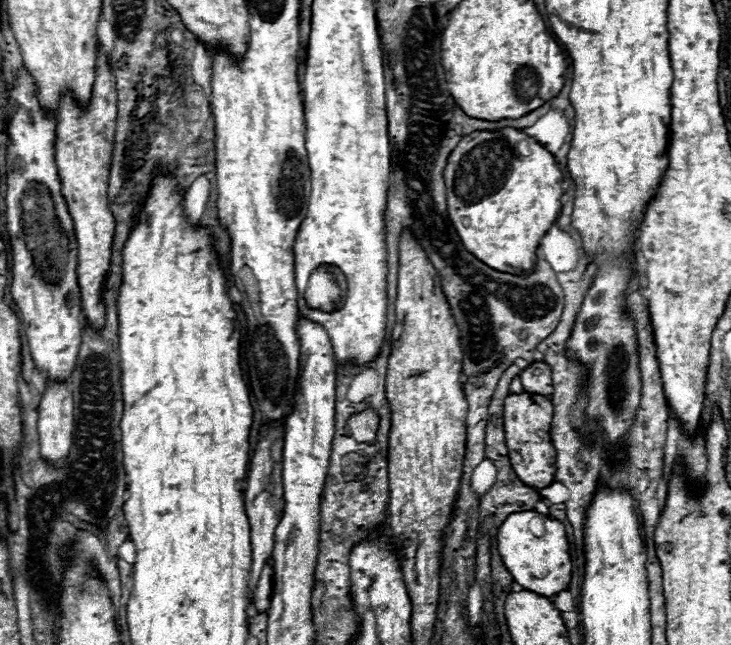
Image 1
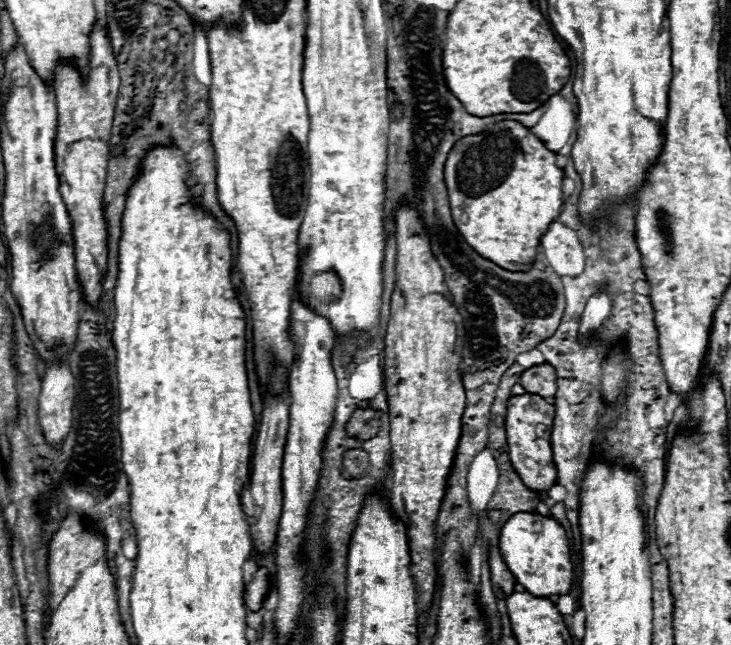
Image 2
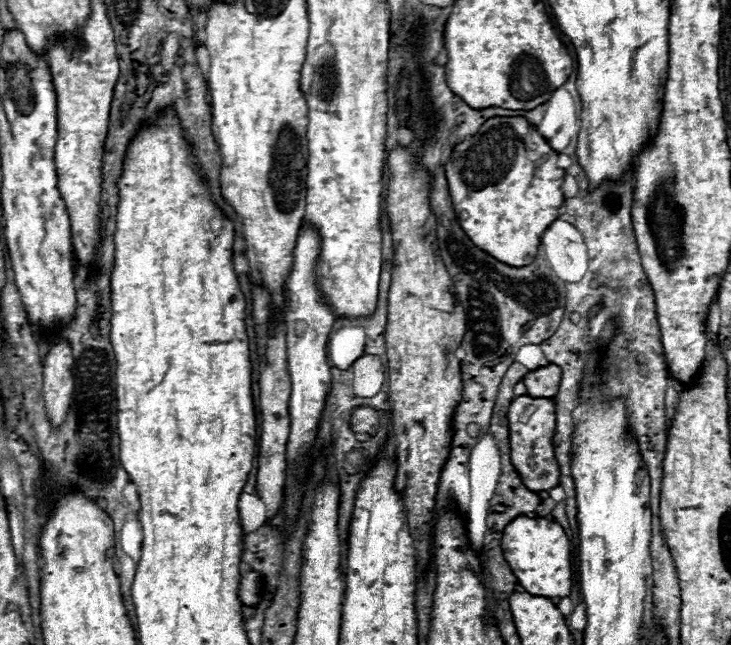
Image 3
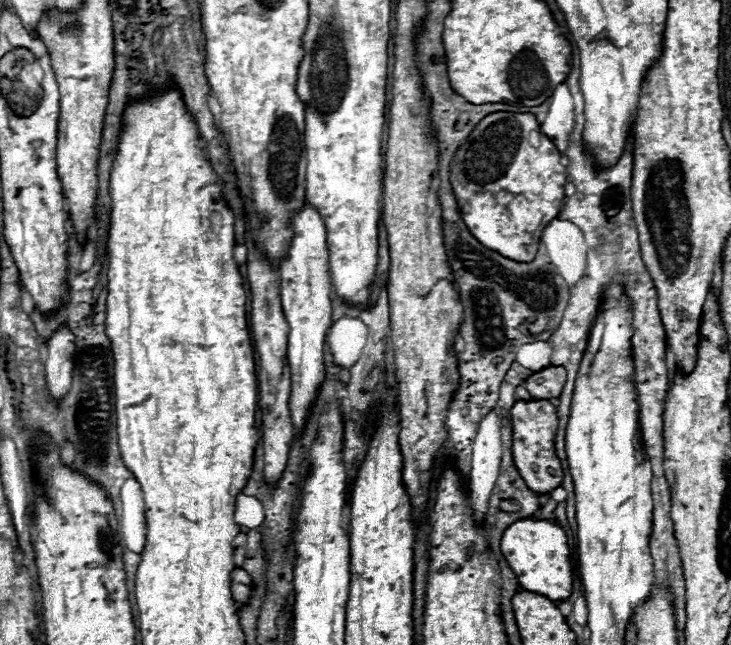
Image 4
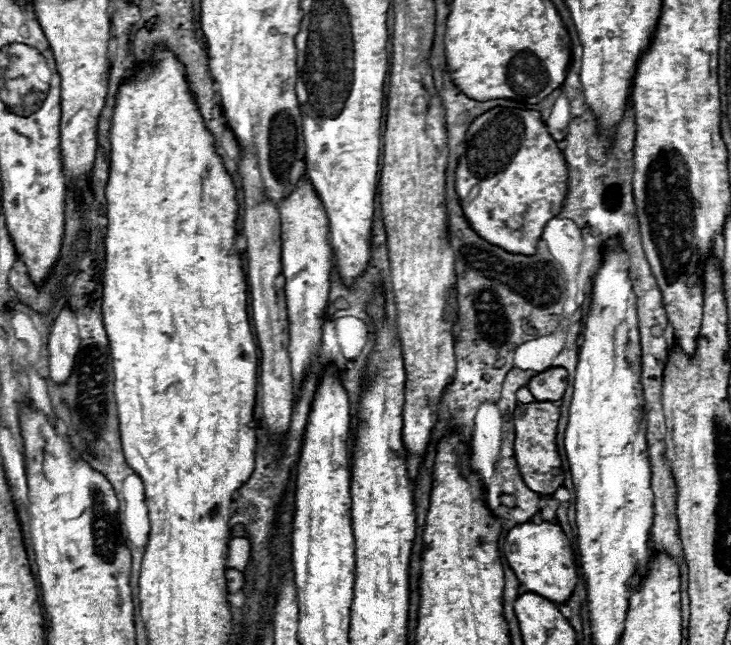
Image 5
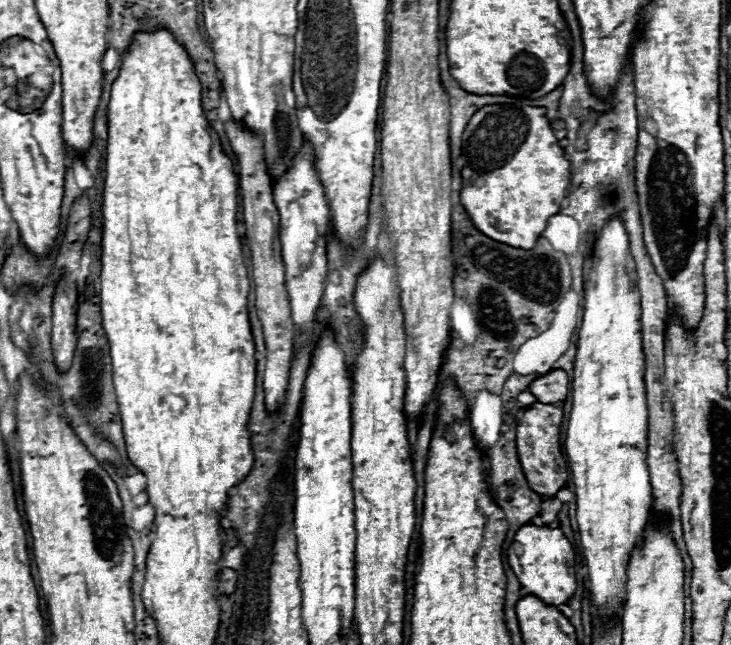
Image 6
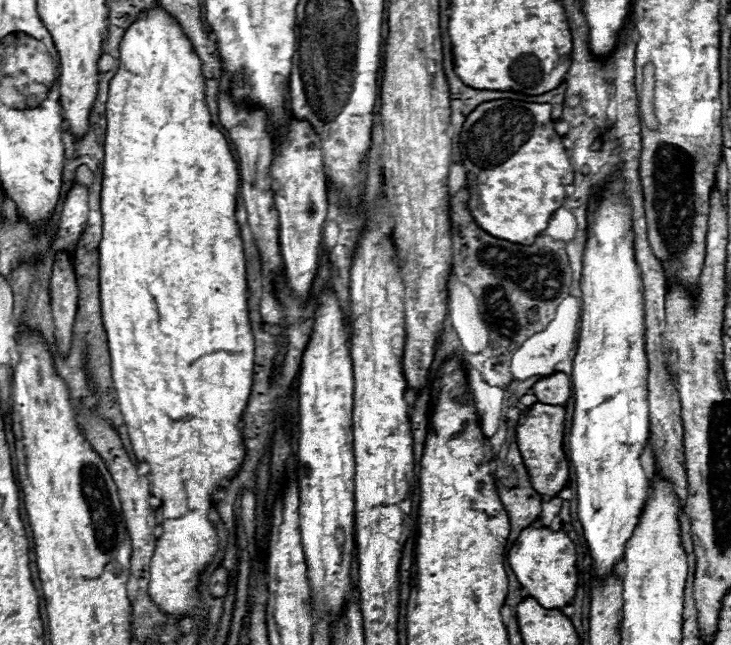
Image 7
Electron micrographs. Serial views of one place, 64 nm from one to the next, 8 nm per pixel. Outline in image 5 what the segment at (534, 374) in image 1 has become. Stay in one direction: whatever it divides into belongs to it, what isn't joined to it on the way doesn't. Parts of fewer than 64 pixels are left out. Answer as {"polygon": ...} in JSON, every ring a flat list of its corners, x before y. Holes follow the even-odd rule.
{"polygon":[[550,368,550,370,544,370,542,374,536,374,534,378,530,378,530,382,526,386,538,402,540,400,556,402,564,396,566,384,568,384,568,372,564,368]]}

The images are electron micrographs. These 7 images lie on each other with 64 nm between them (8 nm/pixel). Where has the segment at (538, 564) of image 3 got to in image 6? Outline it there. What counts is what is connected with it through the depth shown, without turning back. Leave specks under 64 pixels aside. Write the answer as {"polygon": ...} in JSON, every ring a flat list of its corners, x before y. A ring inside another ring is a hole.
{"polygon":[[526,524,522,530,518,530,512,538,512,544,506,550,506,558,510,568,514,570,516,578,520,580,522,588,528,594,538,596,546,604,560,606,566,604,574,590,576,590,576,572,574,572,574,550,568,538,562,534,560,528,552,526,534,526]]}

